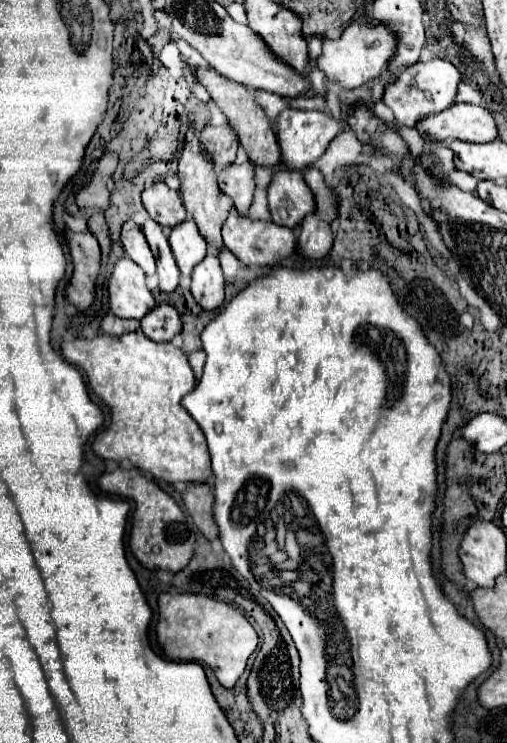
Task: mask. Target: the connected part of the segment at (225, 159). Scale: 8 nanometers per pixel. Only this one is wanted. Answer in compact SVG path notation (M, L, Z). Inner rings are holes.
M208 123L200 131L200 143L202 143L202 149L210 153L210 159L216 163L216 171L230 165L236 159L236 151L240 147L238 135L230 125L214 127Z

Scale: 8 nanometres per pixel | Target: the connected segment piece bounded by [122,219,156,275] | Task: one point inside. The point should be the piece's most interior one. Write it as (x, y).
(133, 239)

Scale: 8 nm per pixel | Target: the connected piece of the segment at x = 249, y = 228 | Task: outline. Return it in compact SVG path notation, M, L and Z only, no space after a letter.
M234 207L230 209L230 215L224 221L222 239L224 239L224 245L246 265L278 263L280 259L288 257L294 251L294 243L296 243L292 229L274 225L272 221L256 221L256 219L250 219L250 217L242 217Z

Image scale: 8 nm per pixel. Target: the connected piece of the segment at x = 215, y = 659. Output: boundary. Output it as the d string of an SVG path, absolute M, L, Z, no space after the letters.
M162 593L158 603L160 619L156 631L164 655L174 661L206 663L222 685L232 687L244 673L248 657L258 647L258 635L248 619L238 609L200 593Z

